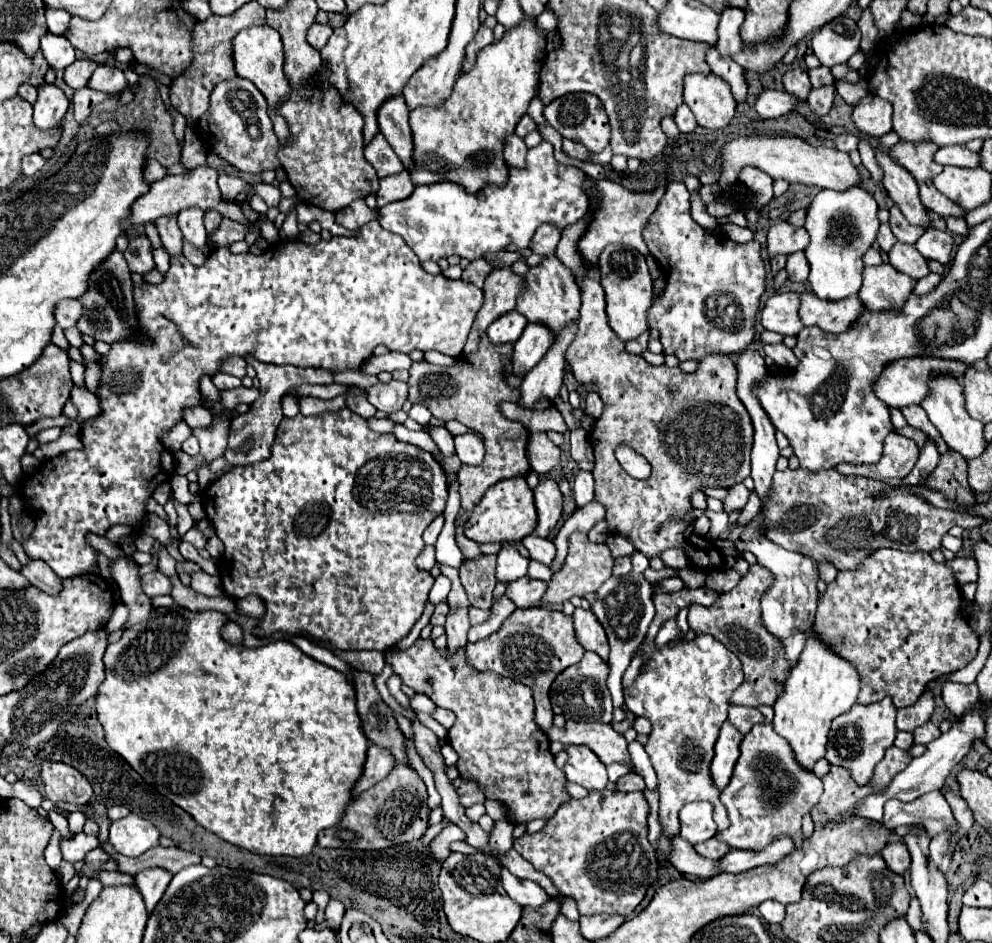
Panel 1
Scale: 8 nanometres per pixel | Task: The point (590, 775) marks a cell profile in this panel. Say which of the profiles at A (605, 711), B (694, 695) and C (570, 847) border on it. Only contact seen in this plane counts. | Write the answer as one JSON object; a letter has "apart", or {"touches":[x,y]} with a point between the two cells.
{"A":"apart","B":"apart","C":{"touches":[598,790]}}

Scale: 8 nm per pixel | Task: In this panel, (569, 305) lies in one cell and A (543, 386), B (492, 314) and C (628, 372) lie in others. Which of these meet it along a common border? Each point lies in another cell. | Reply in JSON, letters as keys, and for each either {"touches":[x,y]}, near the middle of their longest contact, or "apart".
{"A":{"touches":[567,328]},"B":{"touches":[521,292]},"C":{"touches":[575,281]}}

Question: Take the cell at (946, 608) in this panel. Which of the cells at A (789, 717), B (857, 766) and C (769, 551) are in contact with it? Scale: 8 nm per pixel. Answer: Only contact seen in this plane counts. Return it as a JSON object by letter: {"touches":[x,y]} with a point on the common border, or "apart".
{"A":{"touches":[842,657]},"B":{"touches":[879,700]},"C":{"touches":[815,612]}}

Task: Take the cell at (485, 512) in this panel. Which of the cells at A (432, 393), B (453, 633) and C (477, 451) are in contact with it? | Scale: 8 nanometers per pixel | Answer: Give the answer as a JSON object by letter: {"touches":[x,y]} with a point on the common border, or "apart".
{"A":{"touches":[486,492]},"B":"apart","C":"apart"}

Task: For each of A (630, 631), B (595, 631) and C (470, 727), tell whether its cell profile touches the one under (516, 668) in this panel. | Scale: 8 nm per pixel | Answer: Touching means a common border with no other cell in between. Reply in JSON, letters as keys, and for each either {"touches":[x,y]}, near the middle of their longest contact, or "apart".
{"A":"apart","B":{"touches":[575,635]},"C":{"touches":[512,680]}}

